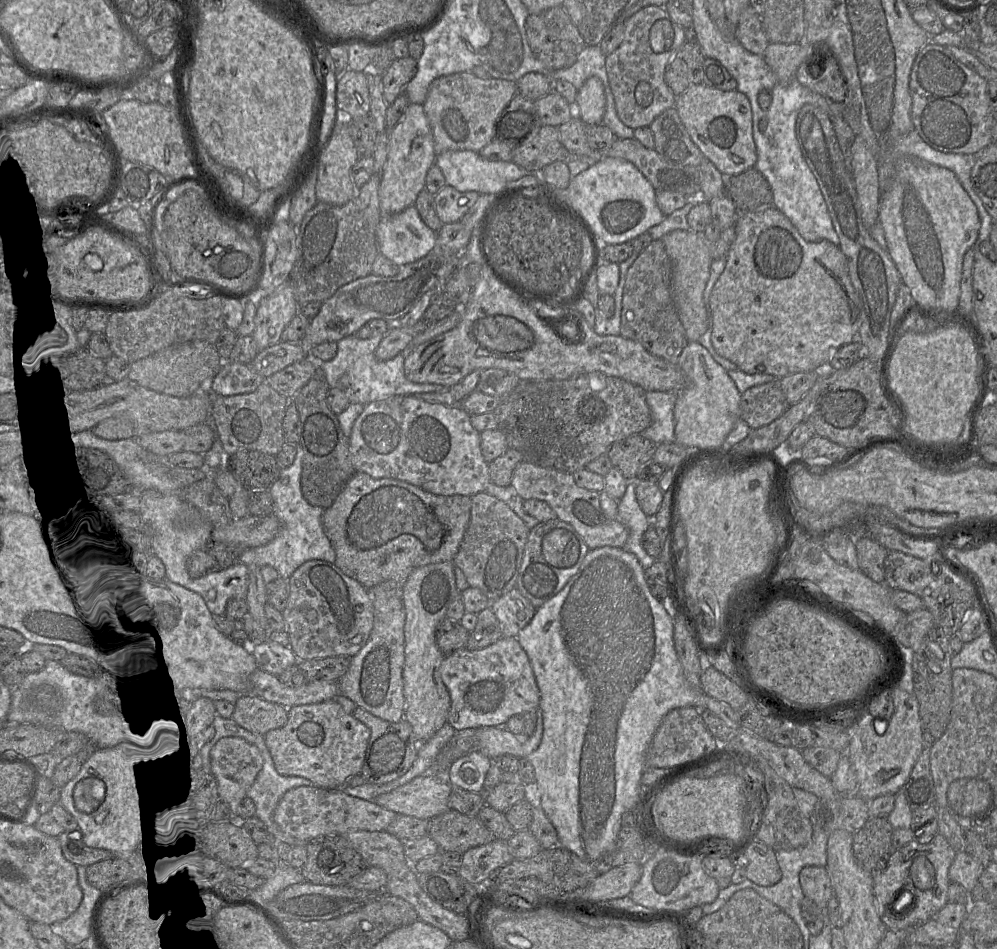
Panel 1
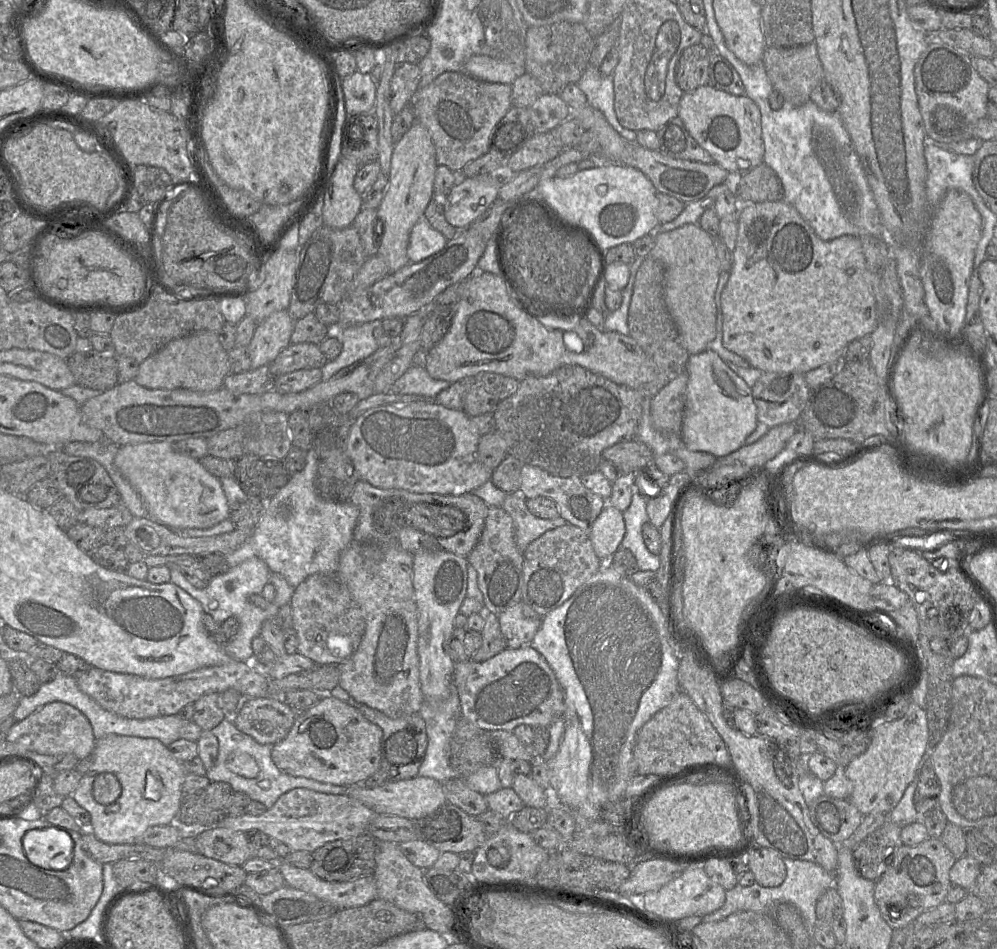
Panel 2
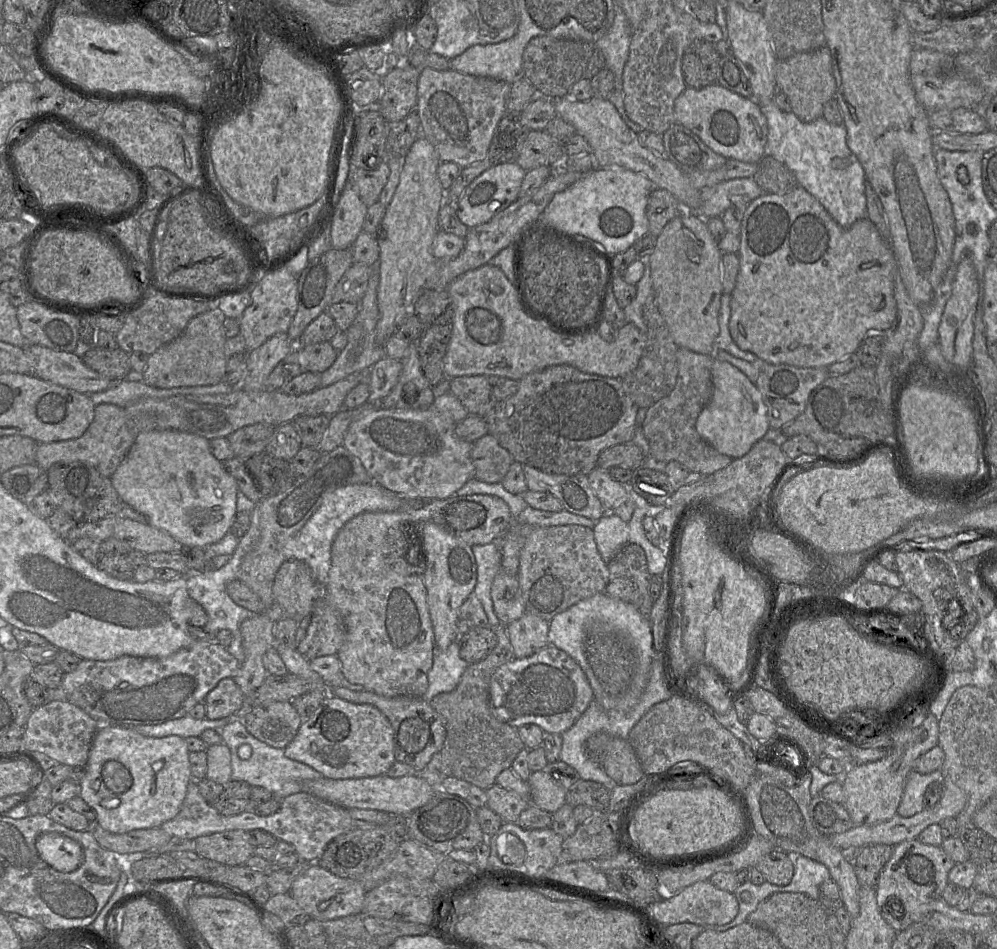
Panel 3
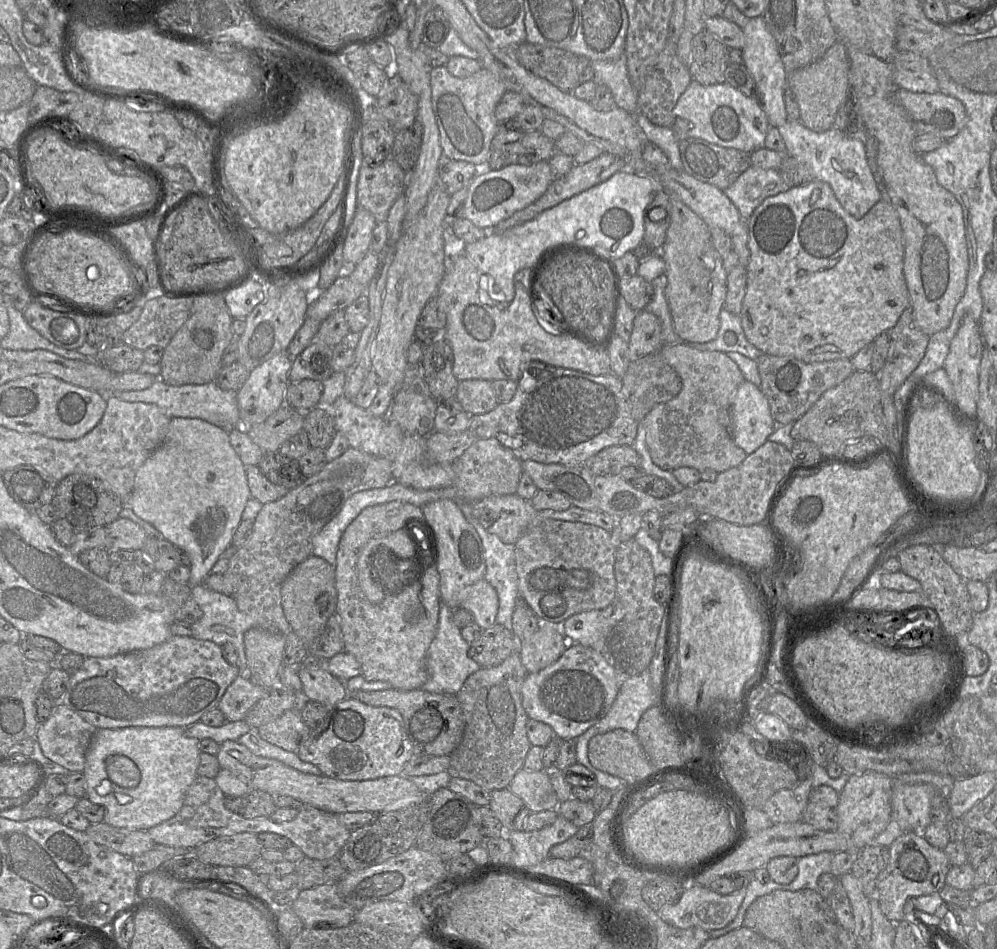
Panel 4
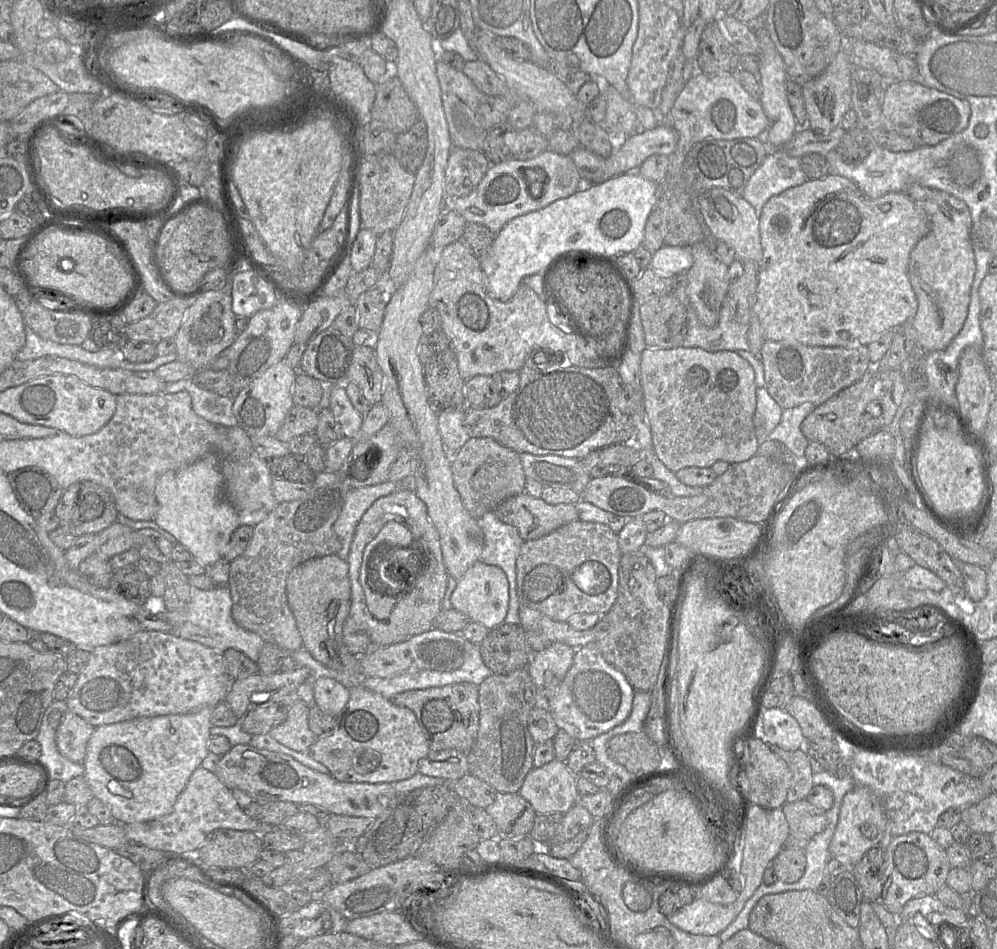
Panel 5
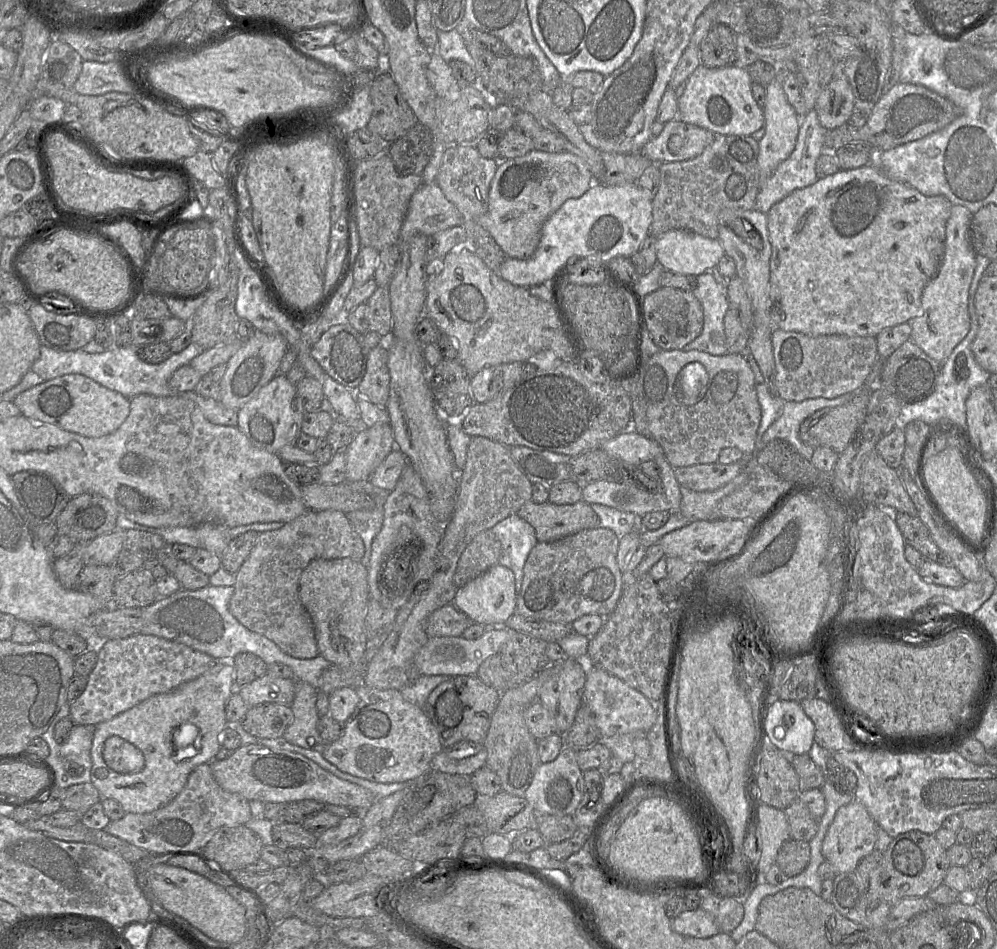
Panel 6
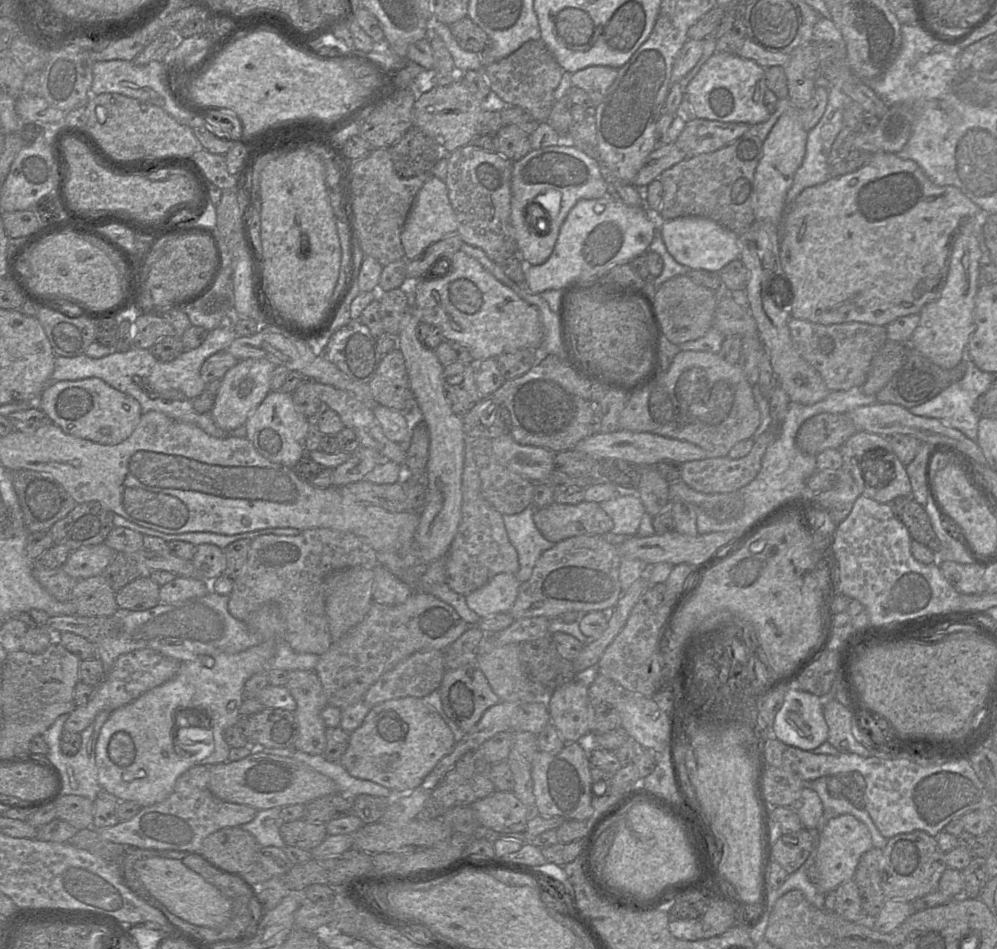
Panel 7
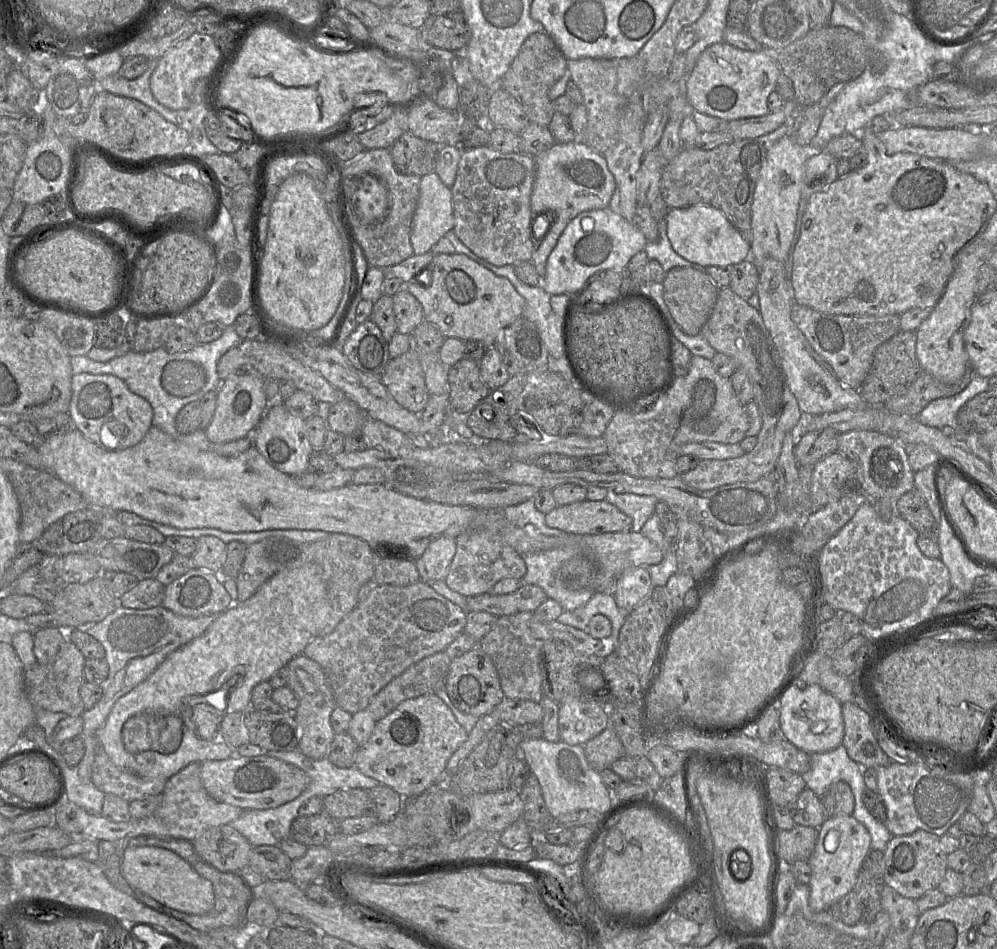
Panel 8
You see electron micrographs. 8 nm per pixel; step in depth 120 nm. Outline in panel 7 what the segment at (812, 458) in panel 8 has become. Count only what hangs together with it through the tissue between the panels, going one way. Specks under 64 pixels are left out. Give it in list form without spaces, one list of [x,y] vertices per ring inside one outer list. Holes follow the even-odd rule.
[[[820,413],[801,425],[796,445],[802,452],[817,456],[826,449],[840,449],[856,432],[848,413]]]

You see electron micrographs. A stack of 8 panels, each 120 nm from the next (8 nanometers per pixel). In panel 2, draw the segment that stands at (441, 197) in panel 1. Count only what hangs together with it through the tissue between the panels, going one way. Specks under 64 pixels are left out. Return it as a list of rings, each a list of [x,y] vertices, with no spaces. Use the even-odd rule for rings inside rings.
[[[489,174],[459,177],[458,182],[447,193],[443,205],[446,220],[457,229],[467,228],[498,198],[500,187],[495,182],[490,182]]]

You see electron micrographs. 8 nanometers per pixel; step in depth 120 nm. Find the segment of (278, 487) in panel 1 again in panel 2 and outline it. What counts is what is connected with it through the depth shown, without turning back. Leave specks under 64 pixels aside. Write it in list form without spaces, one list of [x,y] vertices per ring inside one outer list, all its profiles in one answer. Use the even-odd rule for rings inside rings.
[[[309,450],[304,469],[292,475],[289,482],[266,501],[264,513],[250,538],[226,555],[230,568],[257,557],[267,564],[271,573],[282,575],[293,588],[312,574],[337,572],[341,555],[353,541],[359,510],[349,501],[335,503],[321,498],[314,487],[316,470],[315,452]]]

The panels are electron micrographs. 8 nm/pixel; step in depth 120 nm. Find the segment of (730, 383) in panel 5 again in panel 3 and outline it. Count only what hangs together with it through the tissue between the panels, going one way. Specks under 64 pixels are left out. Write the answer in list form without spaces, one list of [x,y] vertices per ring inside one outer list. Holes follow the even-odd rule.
[[[678,348],[676,358],[678,376],[675,388],[647,409],[642,424],[643,432],[649,443],[650,453],[656,460],[665,463],[677,461],[691,472],[711,475],[727,467],[733,460],[704,441],[695,429],[699,414],[713,394],[711,370],[714,357]]]

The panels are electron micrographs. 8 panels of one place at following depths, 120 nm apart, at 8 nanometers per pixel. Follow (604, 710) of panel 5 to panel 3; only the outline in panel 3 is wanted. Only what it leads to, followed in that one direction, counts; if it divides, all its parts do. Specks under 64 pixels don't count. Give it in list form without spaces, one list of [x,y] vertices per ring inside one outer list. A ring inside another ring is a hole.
[[[549,644],[526,658],[500,666],[489,682],[489,703],[495,716],[515,728],[535,724],[546,734],[568,730],[594,701],[593,690],[577,662]]]

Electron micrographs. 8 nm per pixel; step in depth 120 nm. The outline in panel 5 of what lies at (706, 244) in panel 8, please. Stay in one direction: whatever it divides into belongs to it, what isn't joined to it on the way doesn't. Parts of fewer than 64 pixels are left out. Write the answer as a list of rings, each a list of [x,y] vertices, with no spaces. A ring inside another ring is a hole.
[[[664,245],[653,253],[649,268],[664,275],[684,275],[693,265],[690,246]]]

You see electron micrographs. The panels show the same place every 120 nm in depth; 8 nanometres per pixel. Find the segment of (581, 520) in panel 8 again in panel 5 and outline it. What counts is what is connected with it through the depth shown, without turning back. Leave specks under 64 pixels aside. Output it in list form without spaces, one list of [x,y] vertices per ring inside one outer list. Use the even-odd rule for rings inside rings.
[[[525,492],[506,499],[494,512],[502,522],[515,527],[524,542],[578,520],[575,504],[548,504]]]

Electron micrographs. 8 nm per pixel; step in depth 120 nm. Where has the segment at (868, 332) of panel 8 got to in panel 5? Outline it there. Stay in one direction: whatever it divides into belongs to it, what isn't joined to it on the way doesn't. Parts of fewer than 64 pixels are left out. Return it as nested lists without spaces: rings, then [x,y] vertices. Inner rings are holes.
[[[766,340],[761,349],[760,360],[764,368],[765,388],[783,410],[794,408],[805,402],[818,406],[859,381],[874,367],[869,359],[867,346],[852,349],[842,347],[809,347],[799,342],[787,341]]]

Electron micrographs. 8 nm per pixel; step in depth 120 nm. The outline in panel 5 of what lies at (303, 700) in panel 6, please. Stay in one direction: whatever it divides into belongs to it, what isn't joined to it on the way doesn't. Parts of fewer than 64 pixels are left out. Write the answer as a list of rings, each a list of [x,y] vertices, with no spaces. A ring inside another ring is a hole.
[[[293,697],[287,718],[270,731],[270,735],[282,745],[307,752],[317,737],[308,724],[309,707],[299,698]]]

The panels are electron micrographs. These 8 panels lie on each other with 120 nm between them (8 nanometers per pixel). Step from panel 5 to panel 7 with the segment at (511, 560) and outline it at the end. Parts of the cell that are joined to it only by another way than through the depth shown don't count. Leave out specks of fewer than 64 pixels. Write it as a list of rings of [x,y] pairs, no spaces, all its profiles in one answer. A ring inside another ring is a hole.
[[[530,505],[518,514],[503,515],[508,538],[518,554],[519,570],[515,575],[521,583],[530,578],[542,553],[555,545],[536,527],[533,520],[535,509]]]

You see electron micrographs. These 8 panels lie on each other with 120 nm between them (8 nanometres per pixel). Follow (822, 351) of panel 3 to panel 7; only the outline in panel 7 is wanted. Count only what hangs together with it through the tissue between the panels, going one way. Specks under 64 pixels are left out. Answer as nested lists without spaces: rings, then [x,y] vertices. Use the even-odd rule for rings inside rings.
[[[877,152],[872,155],[870,162],[859,170],[805,188],[790,205],[785,206],[777,225],[780,263],[791,288],[790,316],[823,325],[861,322],[887,326],[900,317],[919,314],[926,304],[938,299],[941,295],[947,279],[952,248],[961,226],[967,219],[981,211],[981,208],[958,188],[935,185],[916,162],[902,159],[894,153]]]

